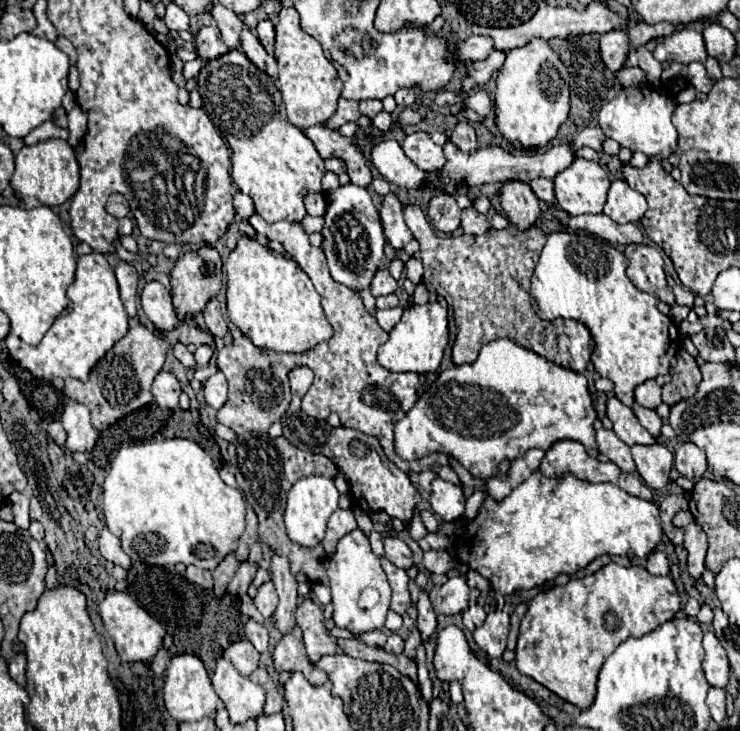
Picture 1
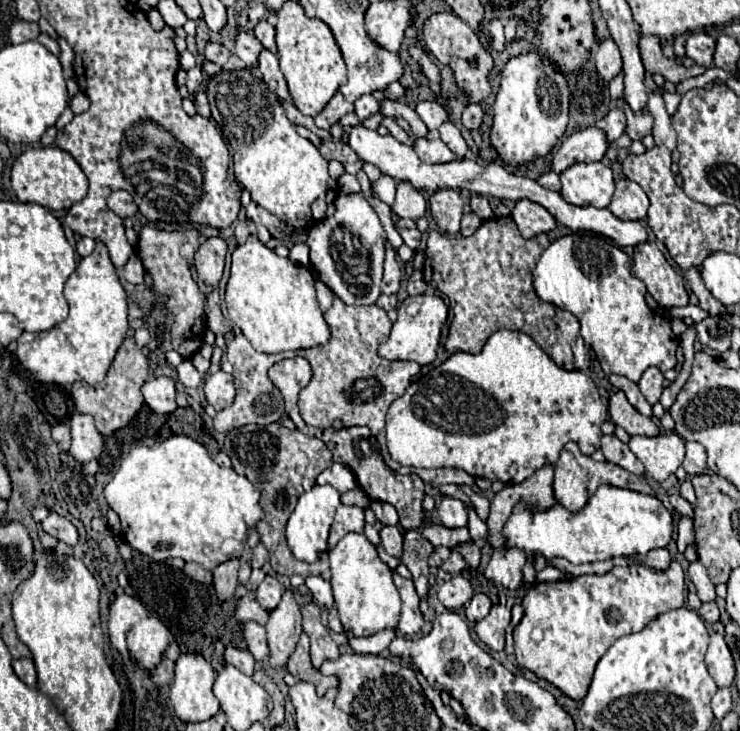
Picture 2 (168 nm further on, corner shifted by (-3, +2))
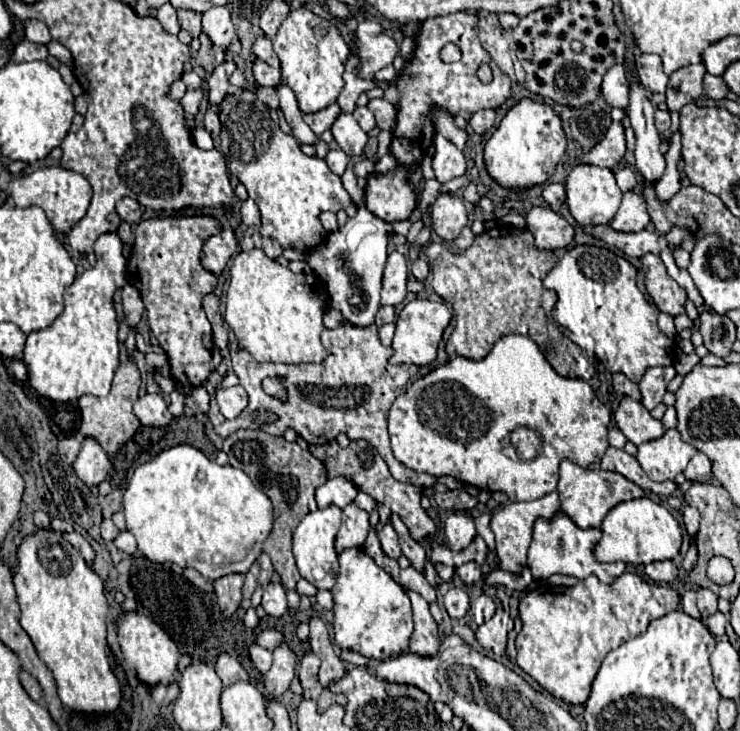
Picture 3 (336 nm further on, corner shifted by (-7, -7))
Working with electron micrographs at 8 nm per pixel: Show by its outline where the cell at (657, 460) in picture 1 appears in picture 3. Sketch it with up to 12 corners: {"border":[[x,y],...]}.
{"border":[[677,429],[639,445],[653,481],[675,479],[697,449]]}

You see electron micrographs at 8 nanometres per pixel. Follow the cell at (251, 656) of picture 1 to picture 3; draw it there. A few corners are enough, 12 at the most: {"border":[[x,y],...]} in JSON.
{"border":[[219,655],[215,671],[225,687],[249,681],[235,657]]}

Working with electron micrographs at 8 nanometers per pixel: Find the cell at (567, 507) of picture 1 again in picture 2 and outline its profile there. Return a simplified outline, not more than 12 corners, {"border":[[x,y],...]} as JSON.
{"border":[[605,484],[577,514],[517,504],[527,558],[583,564],[665,548],[659,498]]}

